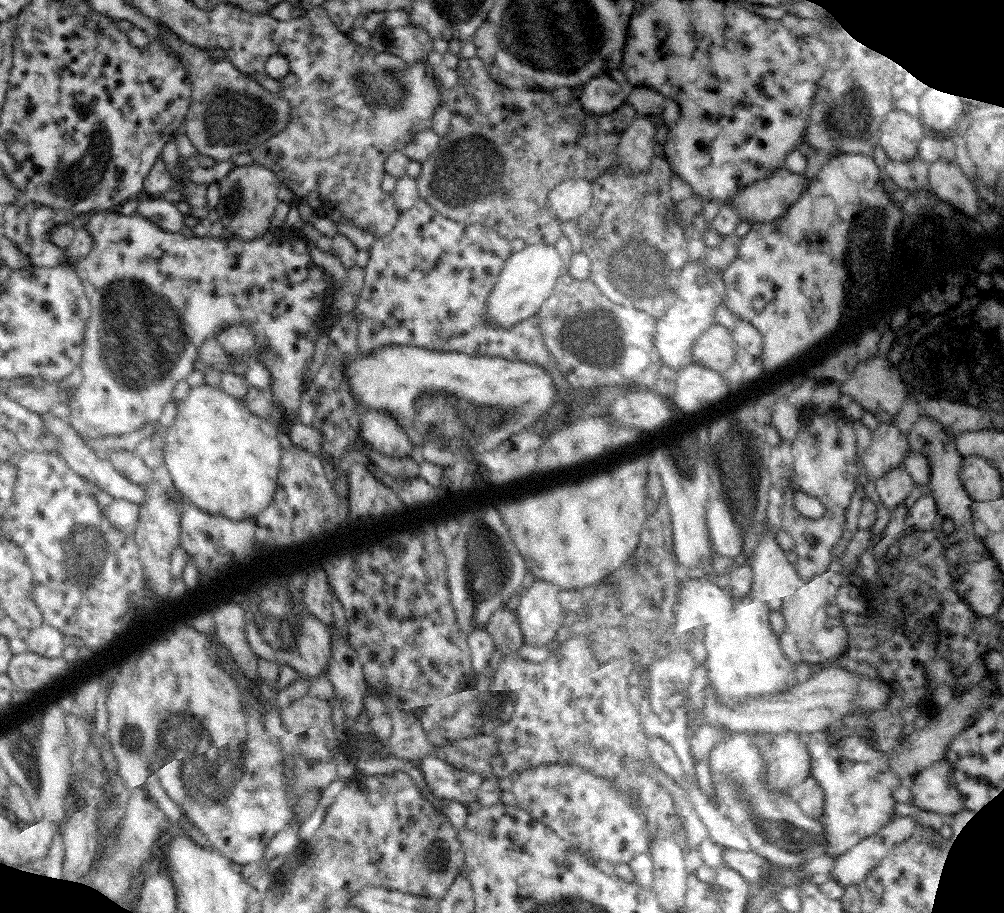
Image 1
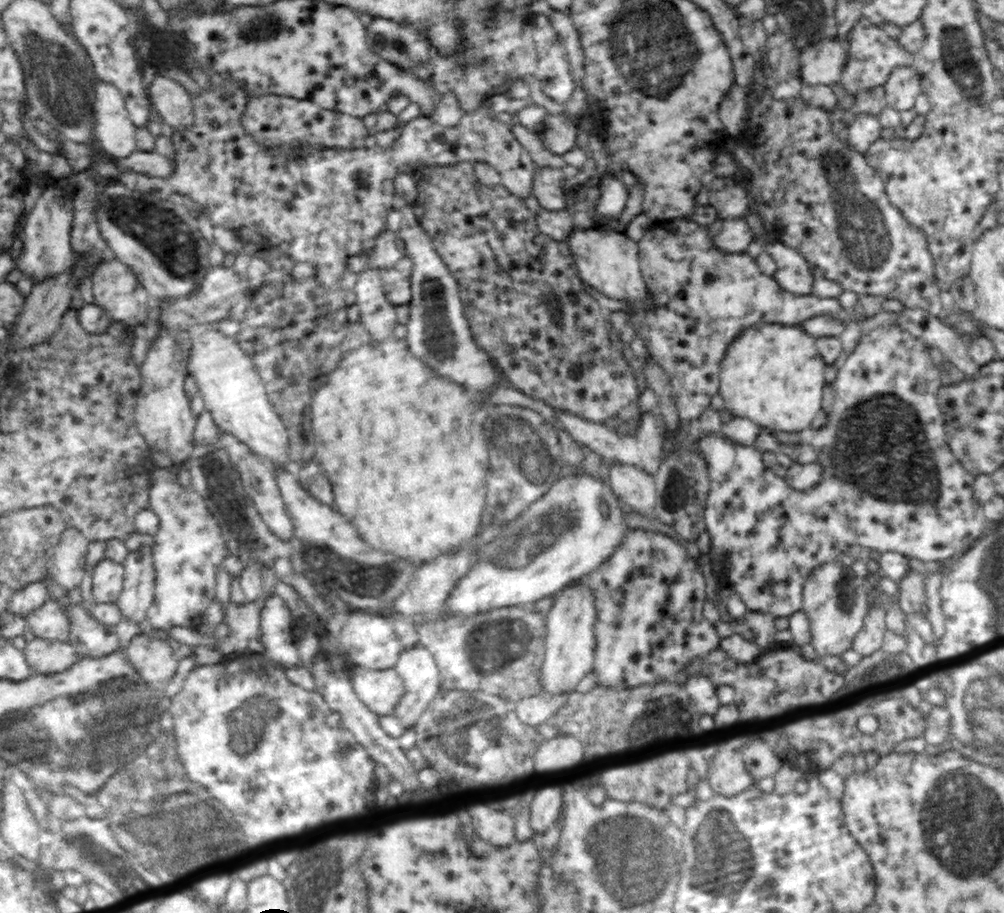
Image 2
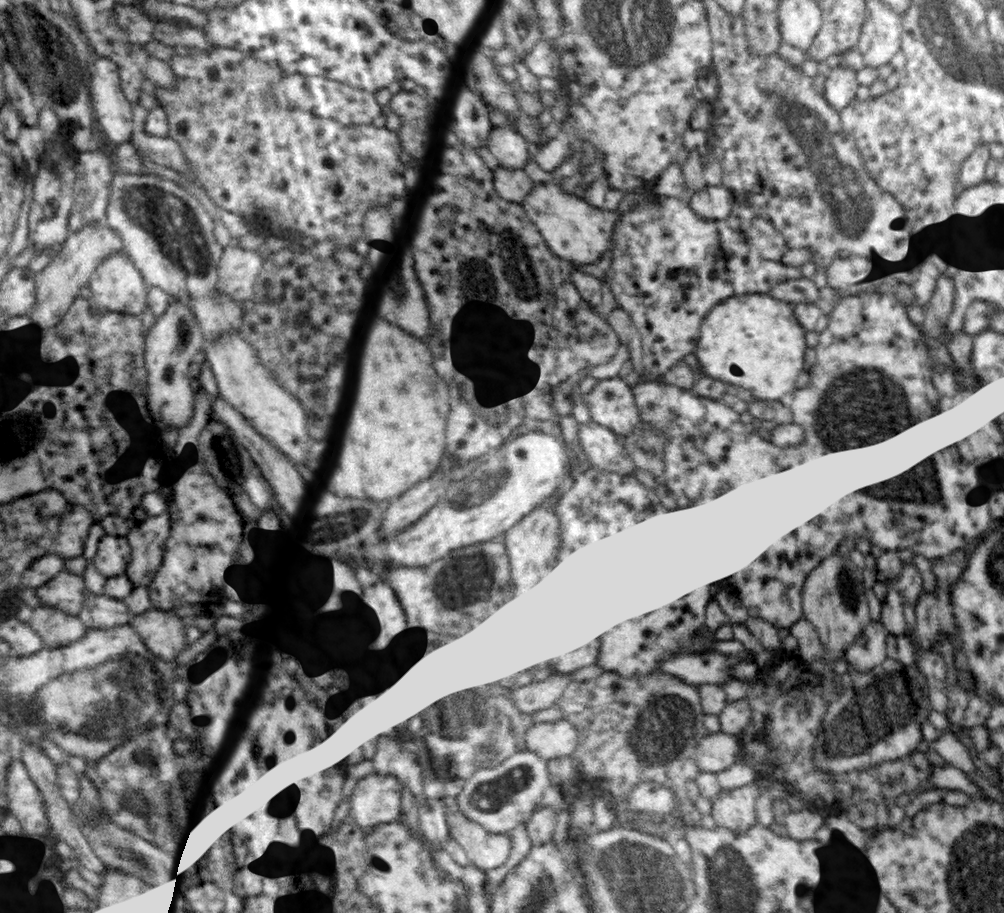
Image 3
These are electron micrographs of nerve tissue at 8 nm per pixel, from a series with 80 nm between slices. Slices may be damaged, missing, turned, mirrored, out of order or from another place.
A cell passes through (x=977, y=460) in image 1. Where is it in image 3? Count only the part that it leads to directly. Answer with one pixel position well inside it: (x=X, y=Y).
(x=67, y=592)

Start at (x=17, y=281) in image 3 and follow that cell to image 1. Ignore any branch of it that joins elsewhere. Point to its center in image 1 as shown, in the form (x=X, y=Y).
(x=932, y=788)

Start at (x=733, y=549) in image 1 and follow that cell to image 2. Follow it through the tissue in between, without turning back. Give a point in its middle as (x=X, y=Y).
(x=261, y=485)

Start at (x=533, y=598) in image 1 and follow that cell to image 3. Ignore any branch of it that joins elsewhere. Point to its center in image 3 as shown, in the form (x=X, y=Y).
(x=378, y=231)

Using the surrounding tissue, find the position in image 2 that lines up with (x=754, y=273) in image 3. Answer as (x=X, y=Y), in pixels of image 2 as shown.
(x=776, y=302)

